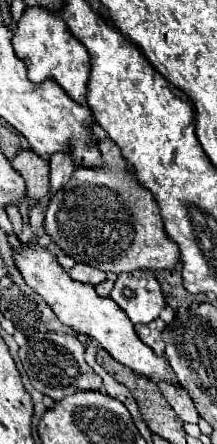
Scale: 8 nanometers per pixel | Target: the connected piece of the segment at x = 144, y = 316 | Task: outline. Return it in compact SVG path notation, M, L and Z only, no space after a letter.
M150 270L120 274L110 298L126 312L132 324L150 324L164 308L164 294Z

